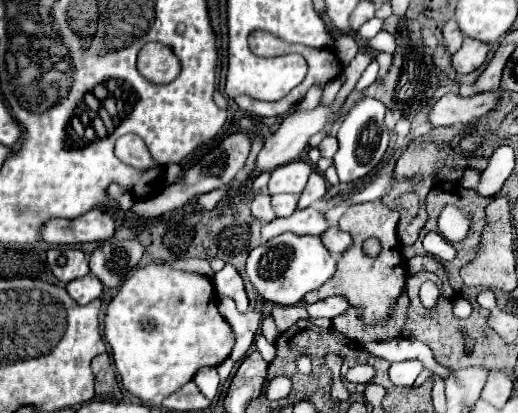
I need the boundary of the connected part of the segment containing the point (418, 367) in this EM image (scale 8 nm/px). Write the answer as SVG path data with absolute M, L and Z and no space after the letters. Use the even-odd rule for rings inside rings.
M394 362L389 368L389 378L396 386L412 387L423 370L424 366L420 362Z

